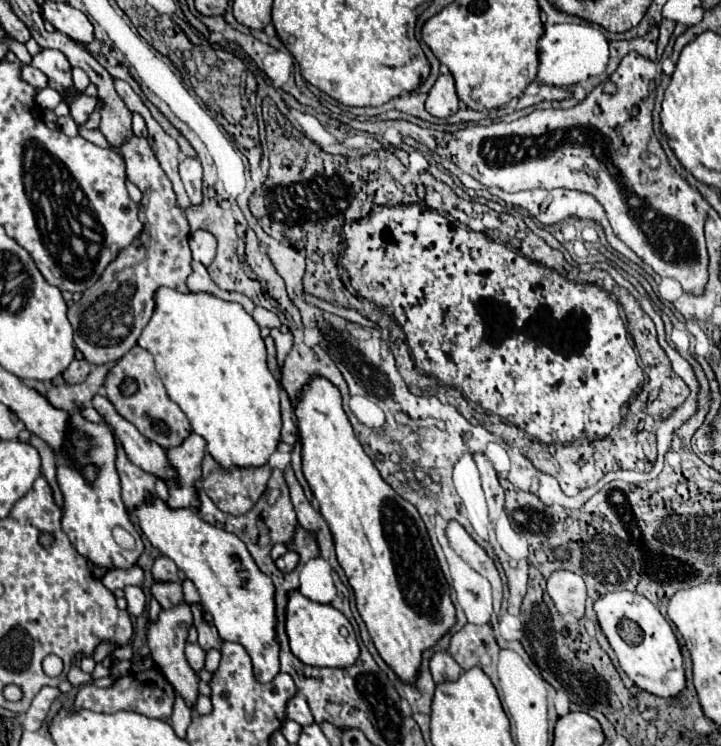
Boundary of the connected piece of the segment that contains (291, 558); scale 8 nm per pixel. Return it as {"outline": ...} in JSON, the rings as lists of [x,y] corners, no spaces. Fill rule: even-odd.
{"outline":[[[288,551],[286,555],[282,555],[282,557],[276,559],[276,567],[280,571],[284,571],[284,573],[290,573],[292,569],[296,569],[296,565],[298,565],[298,555],[294,551]]]}

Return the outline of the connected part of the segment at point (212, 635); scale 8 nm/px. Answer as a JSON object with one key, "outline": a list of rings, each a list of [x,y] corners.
{"outline":[[[196,603],[192,605],[192,613],[194,613],[194,627],[198,629],[198,645],[204,649],[204,651],[210,651],[210,649],[220,649],[220,637],[218,637],[218,631],[214,625],[206,623],[202,619],[202,607]]]}

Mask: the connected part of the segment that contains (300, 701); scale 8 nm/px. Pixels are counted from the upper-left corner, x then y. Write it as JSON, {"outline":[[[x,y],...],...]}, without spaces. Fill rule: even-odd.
{"outline":[[[297,693],[286,705],[286,717],[294,720],[301,726],[308,726],[314,722],[313,715],[306,699]]]}

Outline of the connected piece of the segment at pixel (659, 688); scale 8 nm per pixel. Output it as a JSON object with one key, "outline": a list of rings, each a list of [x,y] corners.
{"outline":[[[614,591],[594,603],[602,633],[614,649],[624,673],[644,691],[658,697],[674,697],[686,687],[682,653],[668,621],[644,595],[632,591]]]}

